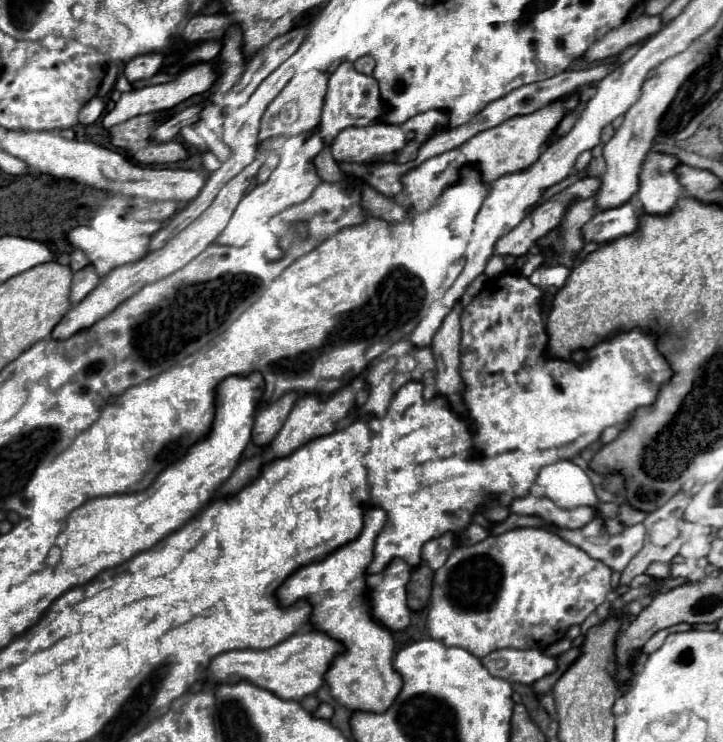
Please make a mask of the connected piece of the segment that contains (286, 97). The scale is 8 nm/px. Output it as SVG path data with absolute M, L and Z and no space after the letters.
M311 70L311 72L303 72L303 74L295 72L293 78L287 82L287 86L279 92L279 96L267 106L267 110L261 118L259 140L267 140L271 136L295 136L295 134L315 128L321 118L327 80L329 80L329 74L319 72L319 70Z

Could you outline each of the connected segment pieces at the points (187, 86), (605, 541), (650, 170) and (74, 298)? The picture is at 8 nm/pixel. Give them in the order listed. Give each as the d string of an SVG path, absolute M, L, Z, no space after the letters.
M195 64L191 68L187 68L185 72L181 72L173 82L167 82L167 84L157 84L157 86L145 86L145 88L139 88L139 90L131 90L131 92L125 92L121 96L121 100L115 104L115 108L103 118L103 126L105 128L111 128L115 124L121 124L133 116L139 116L139 114L151 114L151 112L161 112L161 110L171 110L175 108L177 104L197 96L197 94L203 94L211 88L211 84L215 82L217 74L213 72L213 68L209 64Z
M593 518L587 526L579 530L561 530L561 528L551 528L551 530L559 534L563 540L585 550L595 560L601 560L615 572L625 570L629 560L643 548L647 534L643 524L629 526L617 536L603 534L601 518Z
M651 150L641 166L637 202L649 214L667 214L679 196L683 196L683 188L677 176L677 166L681 160L675 154L665 154Z
M87 266L79 272L75 272L73 284L71 284L71 304L79 304L97 284L99 284L99 276L93 270L93 266Z

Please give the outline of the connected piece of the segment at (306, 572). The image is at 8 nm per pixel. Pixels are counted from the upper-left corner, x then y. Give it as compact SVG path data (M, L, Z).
M367 508L365 526L357 540L335 550L321 562L313 562L309 566L299 568L277 590L281 606L291 606L301 598L309 598L313 606L313 626L345 644L345 654L337 656L331 662L325 680L331 688L331 696L353 712L385 712L395 702L403 684L391 662L395 654L394 637L389 630L385 630L371 618L369 606L363 602L365 568L373 560L373 542L381 532L383 524L385 512L381 508Z

